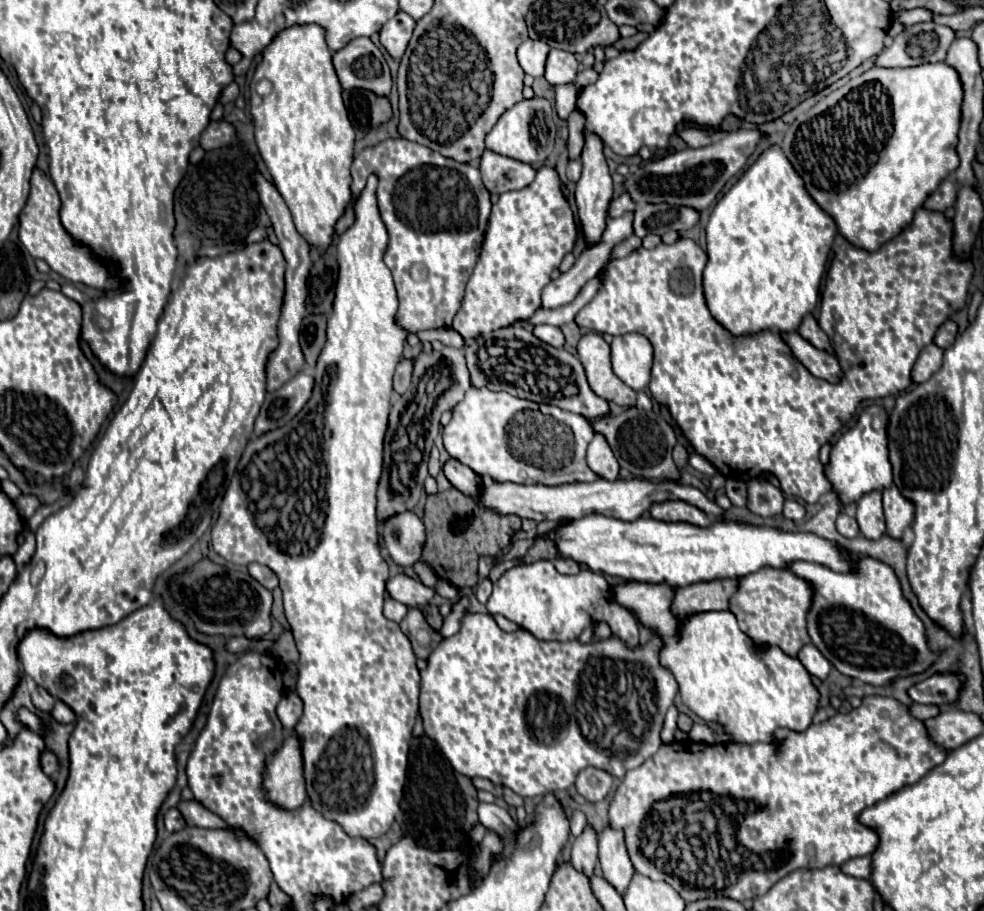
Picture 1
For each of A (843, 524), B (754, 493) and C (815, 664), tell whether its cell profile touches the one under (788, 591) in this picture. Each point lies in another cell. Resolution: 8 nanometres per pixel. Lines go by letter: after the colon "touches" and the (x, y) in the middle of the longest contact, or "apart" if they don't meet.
A: apart
B: apart
C: touches (801, 648)

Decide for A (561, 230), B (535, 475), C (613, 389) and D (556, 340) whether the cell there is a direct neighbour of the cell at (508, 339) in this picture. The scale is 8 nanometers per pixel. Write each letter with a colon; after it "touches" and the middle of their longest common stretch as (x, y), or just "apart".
A: touches (494, 330)
B: touches (532, 401)
C: touches (588, 383)
D: touches (546, 342)

